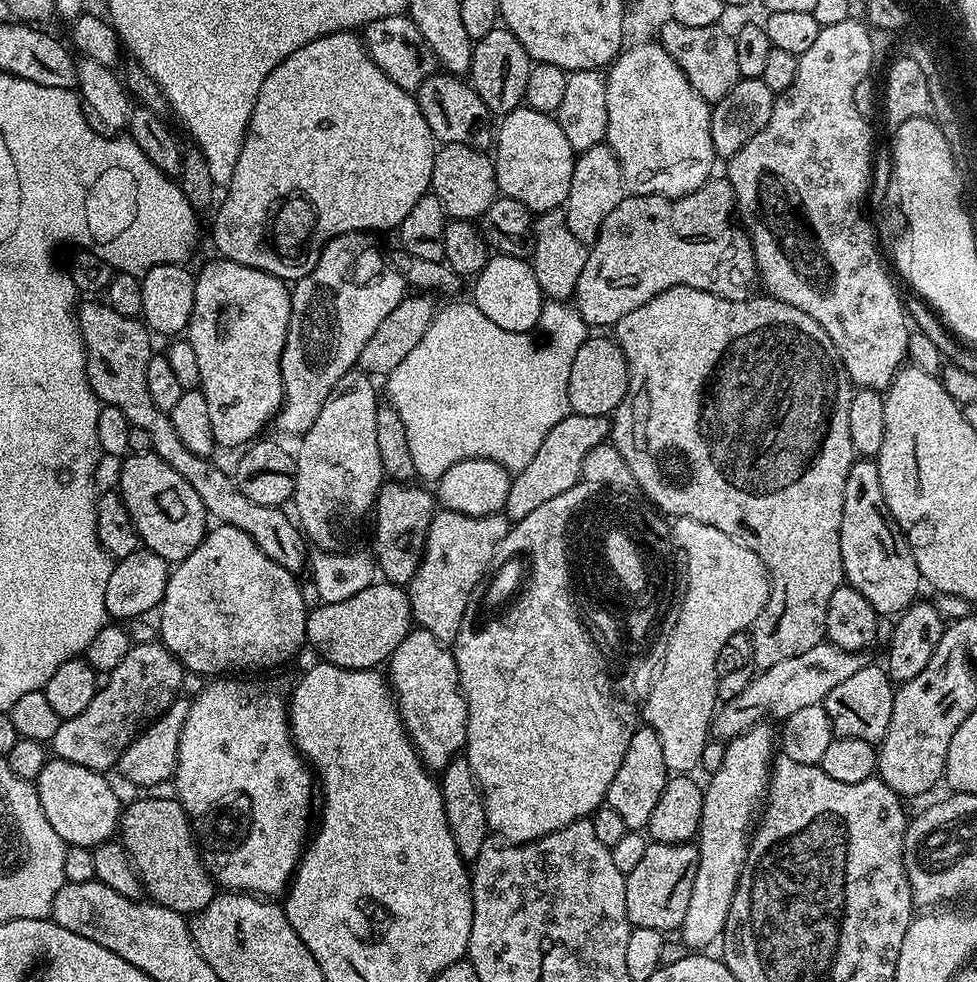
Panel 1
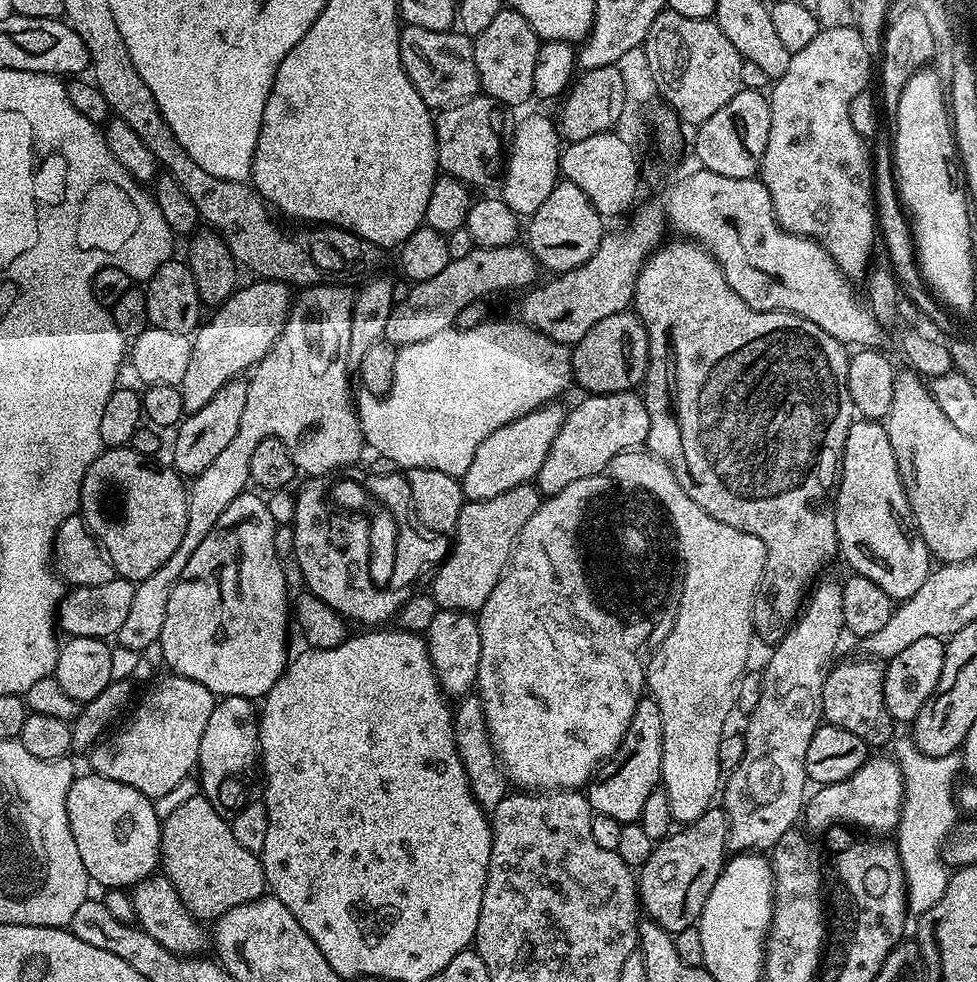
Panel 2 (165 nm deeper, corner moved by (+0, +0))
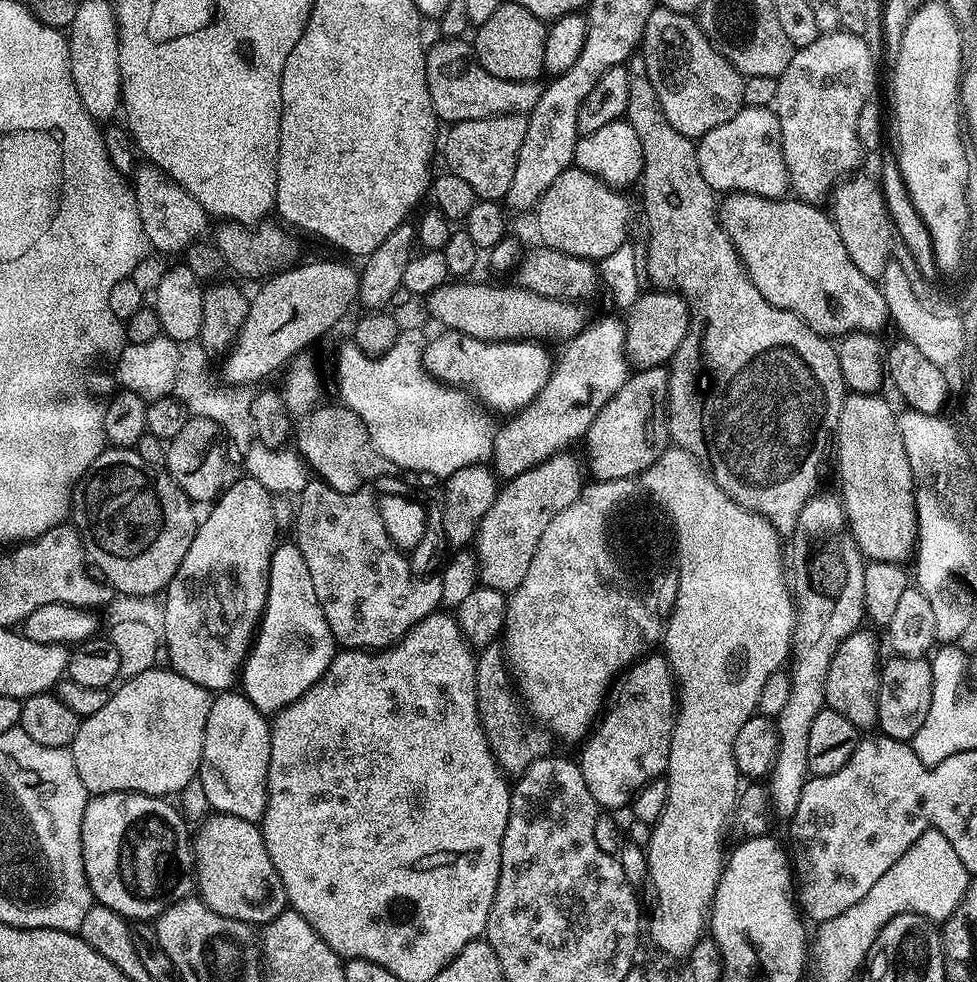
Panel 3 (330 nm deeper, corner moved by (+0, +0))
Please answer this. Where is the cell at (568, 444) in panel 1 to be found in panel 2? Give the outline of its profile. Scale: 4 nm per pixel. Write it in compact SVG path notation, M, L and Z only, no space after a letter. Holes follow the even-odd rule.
M639 391L615 392L605 396L583 397L581 404L570 408L565 415L562 430L554 438L554 446L542 462L534 481L545 497L558 494L558 490L578 482L578 478L590 478L608 471L608 463L618 454L636 450L647 441L650 430L650 414Z

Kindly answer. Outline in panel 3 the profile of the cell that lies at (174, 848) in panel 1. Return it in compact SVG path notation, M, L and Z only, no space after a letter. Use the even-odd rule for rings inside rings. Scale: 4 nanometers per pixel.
M212 814L198 829L200 833L194 836L198 896L210 910L253 926L269 924L285 912L289 907L286 886L282 886L278 870L274 870L274 862L266 854L259 823Z

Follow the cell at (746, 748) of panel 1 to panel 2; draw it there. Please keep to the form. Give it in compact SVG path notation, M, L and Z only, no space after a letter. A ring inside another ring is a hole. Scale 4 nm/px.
M822 580L807 593L796 619L789 624L787 632L775 641L773 648L776 649L773 650L768 665L762 668L762 695L758 698L758 706L754 706L751 716L747 717L748 729L743 729L742 732L744 753L736 769L727 773L723 781L722 807L724 813L728 815L727 851L729 853L771 850L786 833L797 827L801 819L802 809L806 803L804 784L806 785L808 780L806 746L810 746L810 738L814 730L822 723L820 707L824 678L833 663L832 655L840 644L840 635L845 635L846 632L840 584L837 581Z

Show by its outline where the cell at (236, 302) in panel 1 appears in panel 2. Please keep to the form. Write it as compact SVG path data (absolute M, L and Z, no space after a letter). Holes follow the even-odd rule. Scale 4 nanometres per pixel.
M243 379L231 380L229 384L220 388L202 410L185 415L175 429L176 445L172 448L172 460L177 472L184 478L195 478L202 474L226 445L238 434L238 422L242 422L242 406L246 406L247 383Z

